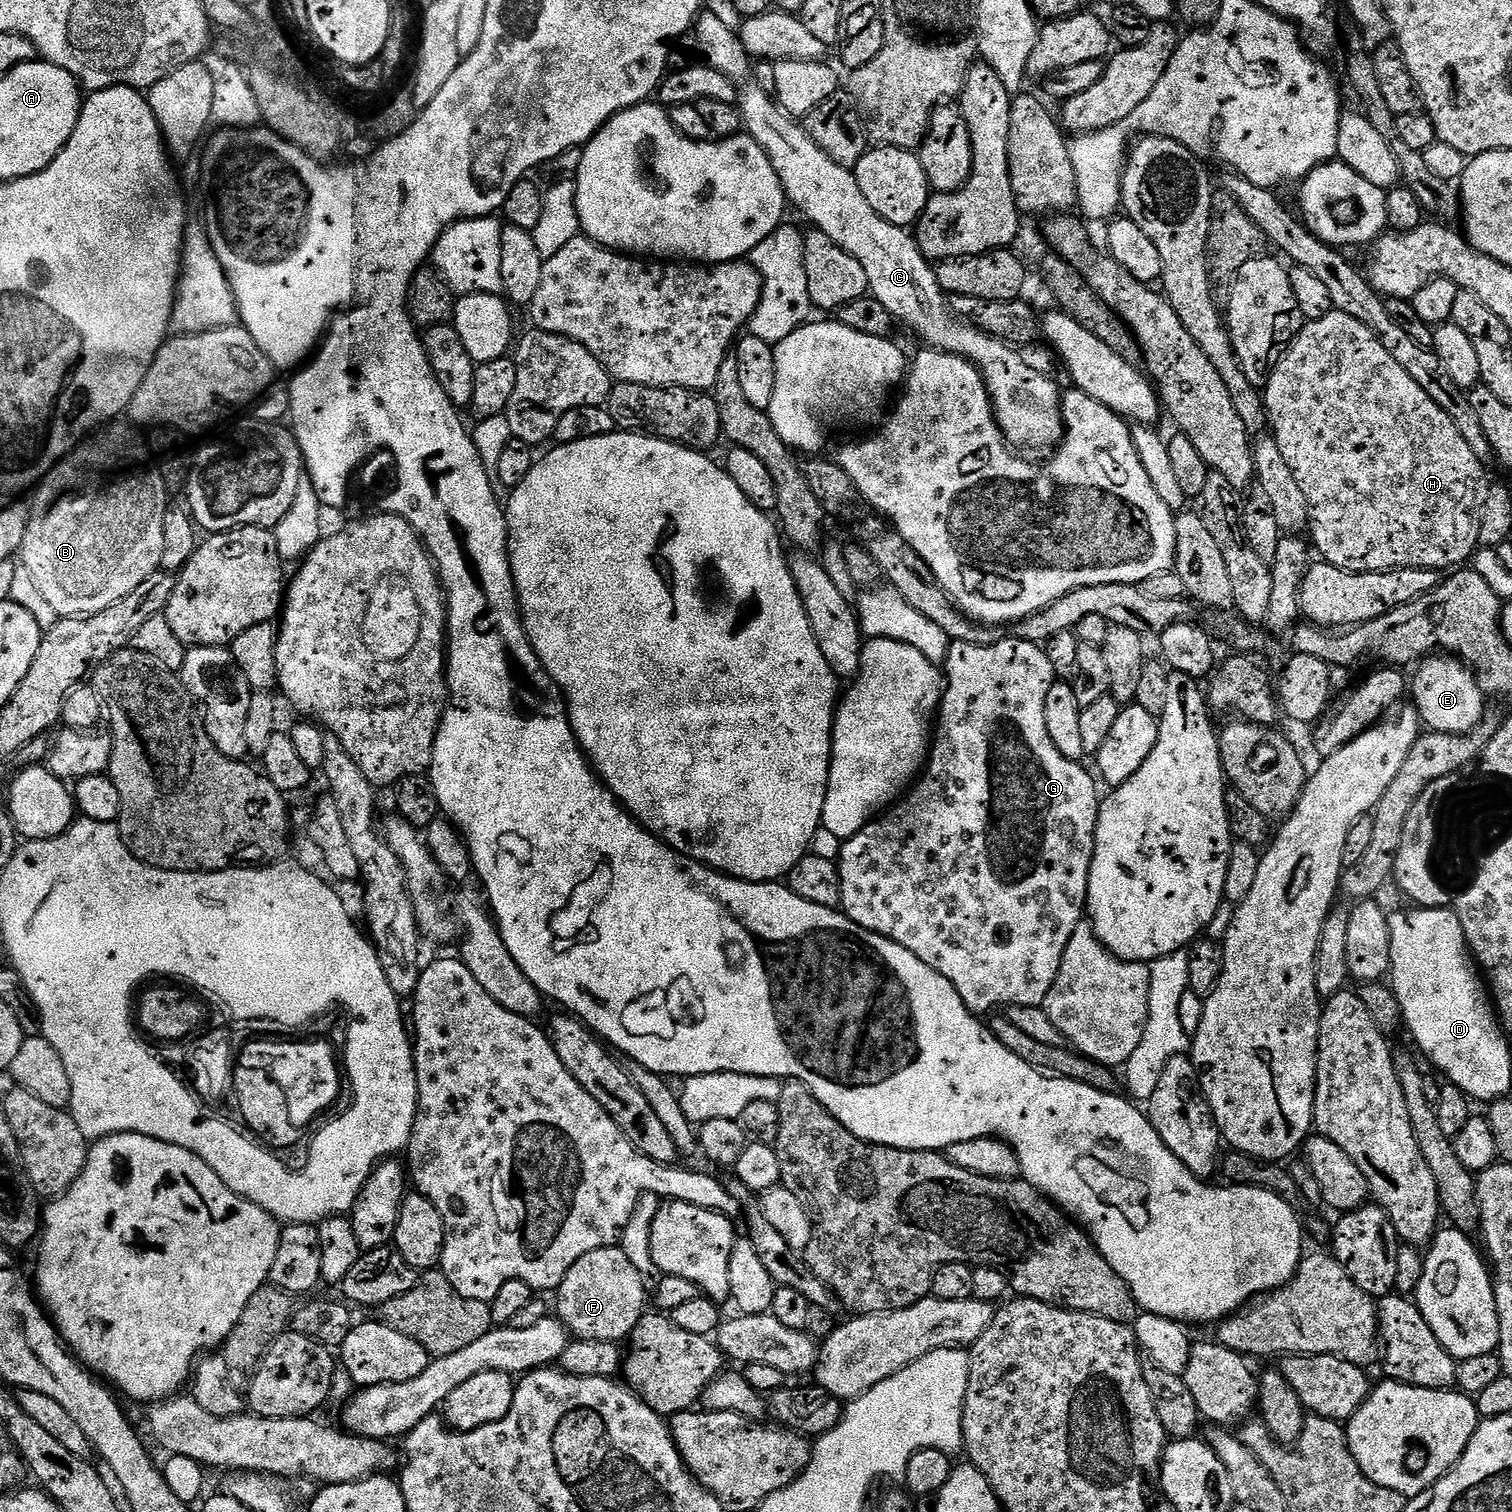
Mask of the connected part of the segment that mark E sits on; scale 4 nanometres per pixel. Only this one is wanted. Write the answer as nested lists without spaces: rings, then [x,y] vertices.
[[[1433,654],[1419,665],[1414,696],[1423,723],[1433,732],[1470,732],[1480,726],[1486,715],[1486,697],[1476,680],[1476,673],[1452,654]]]

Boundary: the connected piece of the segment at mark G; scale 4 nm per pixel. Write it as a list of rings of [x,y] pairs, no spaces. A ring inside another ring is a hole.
[[[1001,638],[997,644],[971,644],[953,640],[949,643],[948,658],[942,668],[946,673],[944,698],[940,701],[938,719],[934,724],[934,739],[931,741],[930,755],[922,775],[903,799],[893,803],[883,815],[866,825],[861,832],[841,843],[838,861],[842,882],[840,908],[858,926],[898,942],[898,946],[910,950],[914,958],[926,962],[930,970],[942,974],[942,978],[949,980],[954,990],[958,990],[962,1002],[973,1014],[988,1011],[991,1013],[996,1010],[991,1008],[996,1008],[999,1004],[1008,1008],[1039,1008],[1043,1005],[1046,994],[1050,994],[1054,978],[1058,978],[1062,954],[1066,954],[1066,942],[1070,942],[1070,934],[1074,934],[1074,930],[1086,916],[1088,879],[1094,858],[1101,797],[1096,796],[1096,780],[1083,768],[1085,765],[1079,760],[1066,758],[1058,750],[1058,746],[1050,742],[1050,733],[1046,731],[1046,696],[1050,694],[1050,686],[1057,683],[1058,678],[1041,645],[1015,638]]]

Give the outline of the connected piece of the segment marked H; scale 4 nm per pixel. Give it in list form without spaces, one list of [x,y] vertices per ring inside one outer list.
[[[1335,310],[1326,314],[1326,318],[1307,321],[1272,371],[1270,382],[1262,389],[1262,395],[1271,429],[1276,430],[1274,439],[1286,457],[1290,470],[1294,470],[1294,478],[1298,478],[1302,494],[1306,494],[1307,531],[1312,532],[1311,543],[1317,553],[1320,551],[1319,559],[1323,563],[1333,564],[1347,572],[1393,572],[1395,568],[1452,570],[1467,565],[1464,563],[1473,559],[1474,553],[1480,548],[1480,515],[1490,487],[1488,472],[1484,469],[1485,461],[1474,450],[1470,450],[1470,442],[1462,438],[1450,414],[1438,406],[1428,391],[1418,386],[1418,382],[1414,382],[1414,378],[1410,378],[1410,374],[1406,374],[1406,370],[1390,356],[1374,330],[1357,318]]]

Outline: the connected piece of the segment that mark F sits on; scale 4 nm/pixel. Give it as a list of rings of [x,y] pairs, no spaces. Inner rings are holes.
[[[617,1245],[600,1247],[598,1250],[590,1251],[589,1254],[584,1254],[570,1266],[570,1270],[563,1276],[555,1291],[554,1312],[575,1339],[619,1343],[631,1337],[638,1322],[645,1315],[646,1288],[641,1272],[630,1262],[630,1258],[626,1257],[623,1247]]]

